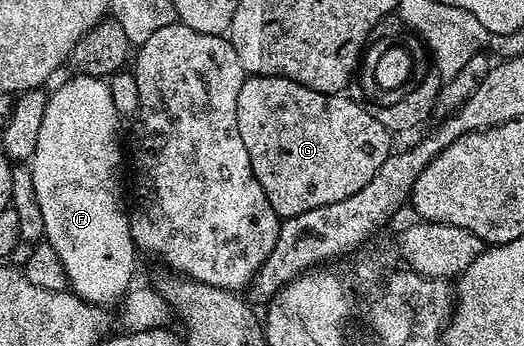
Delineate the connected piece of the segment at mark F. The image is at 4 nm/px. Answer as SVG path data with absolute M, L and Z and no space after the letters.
M81 74L71 75L71 80L66 80L53 93L46 97L46 109L44 118L40 122L40 139L36 141L36 154L28 162L32 174L32 186L36 186L36 202L40 202L40 215L44 217L45 243L56 250L56 254L62 263L62 273L69 291L79 296L81 300L89 300L91 303L104 304L104 301L117 301L131 287L130 279L134 276L134 255L136 249L134 239L130 233L130 218L128 208L122 205L122 144L118 141L118 123L120 117L116 110L116 102L112 102L110 85L103 77L84 76Z

